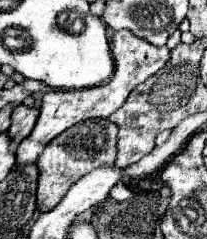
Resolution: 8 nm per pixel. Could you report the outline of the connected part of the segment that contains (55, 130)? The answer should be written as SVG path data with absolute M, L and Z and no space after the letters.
M119 30L113 34L111 40L111 54L115 60L115 72L111 80L103 86L93 86L85 90L53 90L43 96L41 104L41 116L33 128L33 132L19 144L17 148L17 166L27 166L31 162L37 162L39 154L45 150L45 146L67 128L75 126L77 122L83 122L87 118L109 118L115 110L123 106L131 90L145 82L149 76L153 76L157 70L161 70L169 60L169 48L167 46L153 46L147 44L147 40L127 32Z

